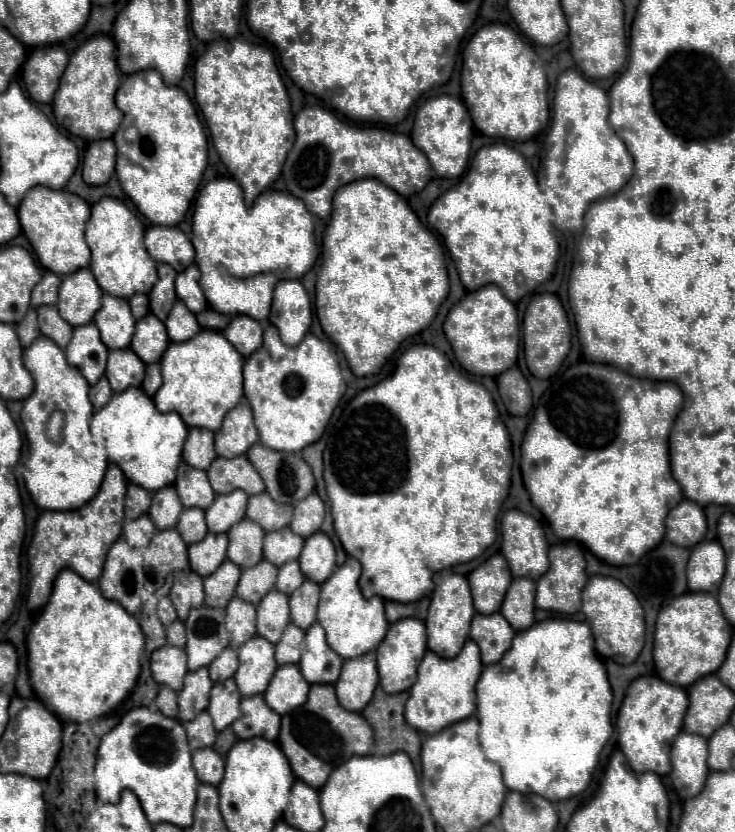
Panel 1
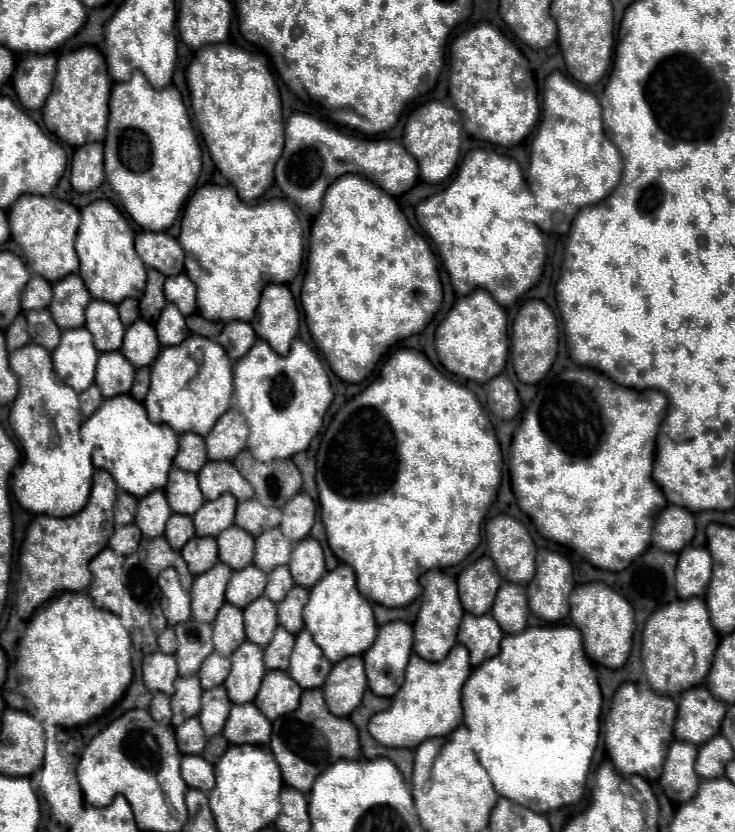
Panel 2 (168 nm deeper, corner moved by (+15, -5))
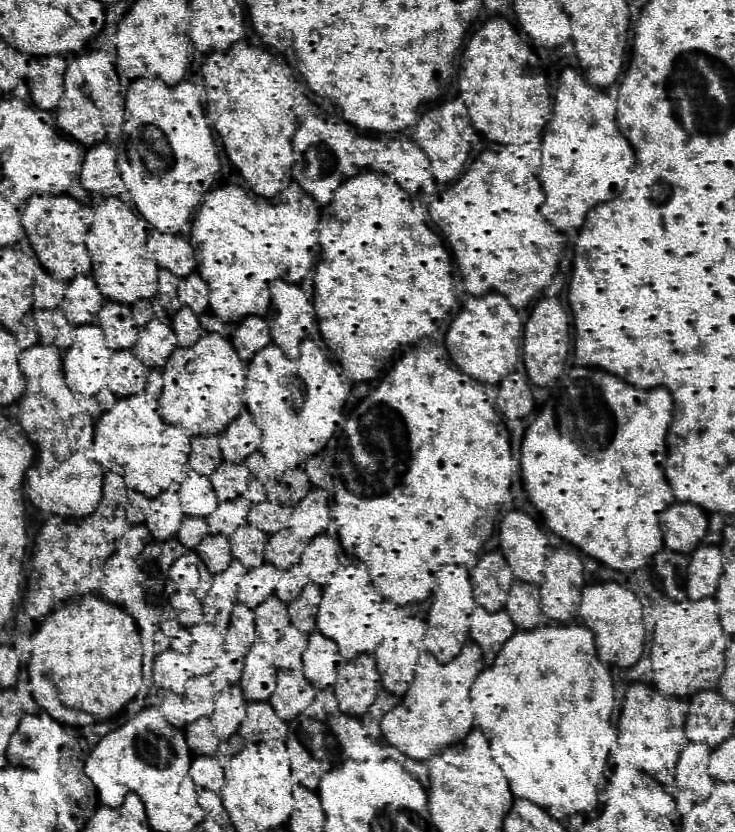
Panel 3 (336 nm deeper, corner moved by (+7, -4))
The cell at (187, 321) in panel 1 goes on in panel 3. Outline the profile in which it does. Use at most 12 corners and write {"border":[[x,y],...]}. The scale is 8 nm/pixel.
{"border":[[188,306],[174,314],[178,346],[192,346],[204,330]]}

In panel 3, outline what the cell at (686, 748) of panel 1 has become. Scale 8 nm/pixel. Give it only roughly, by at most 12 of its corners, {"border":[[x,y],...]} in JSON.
{"border":[[687,741],[673,769],[678,795],[714,790],[706,744]]}

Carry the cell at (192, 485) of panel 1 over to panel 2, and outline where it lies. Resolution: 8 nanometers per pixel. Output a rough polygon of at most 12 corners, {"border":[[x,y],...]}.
{"border":[[176,467],[164,493],[174,513],[194,515],[204,503],[196,475]]}

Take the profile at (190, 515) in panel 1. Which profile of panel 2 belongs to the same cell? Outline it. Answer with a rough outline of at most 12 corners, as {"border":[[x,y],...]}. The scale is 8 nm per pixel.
{"border":[[174,513],[166,523],[166,541],[172,549],[194,537],[190,515]]}

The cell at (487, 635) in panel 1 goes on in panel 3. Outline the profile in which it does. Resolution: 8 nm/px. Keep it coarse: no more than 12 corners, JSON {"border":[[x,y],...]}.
{"border":[[506,610],[470,614],[472,640],[492,666],[500,646],[512,636]]}

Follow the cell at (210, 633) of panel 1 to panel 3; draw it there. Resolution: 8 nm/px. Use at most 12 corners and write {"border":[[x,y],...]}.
{"border":[[208,622],[190,628],[192,676],[210,674],[224,638]]}

